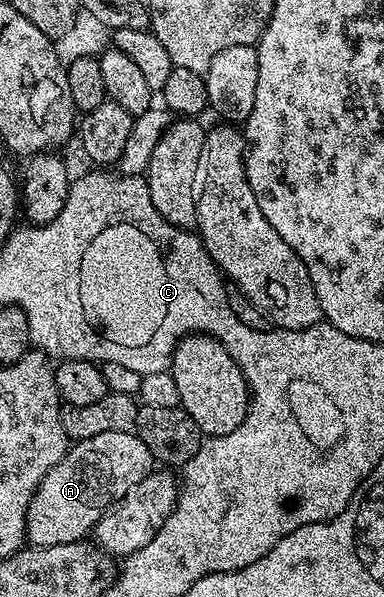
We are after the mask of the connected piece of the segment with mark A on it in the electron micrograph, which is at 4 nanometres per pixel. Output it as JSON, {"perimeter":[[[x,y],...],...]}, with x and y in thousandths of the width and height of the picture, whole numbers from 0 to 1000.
{"perimeter":[[[341,722],[260,725],[229,737],[188,740],[169,765],[159,765],[159,772],[148,772],[148,779],[117,792],[91,831],[76,839],[68,908],[86,916],[125,916],[224,905],[245,891],[258,868],[289,851],[289,844],[326,832],[339,816],[365,809],[396,787],[398,771],[378,739],[367,739]]]}

